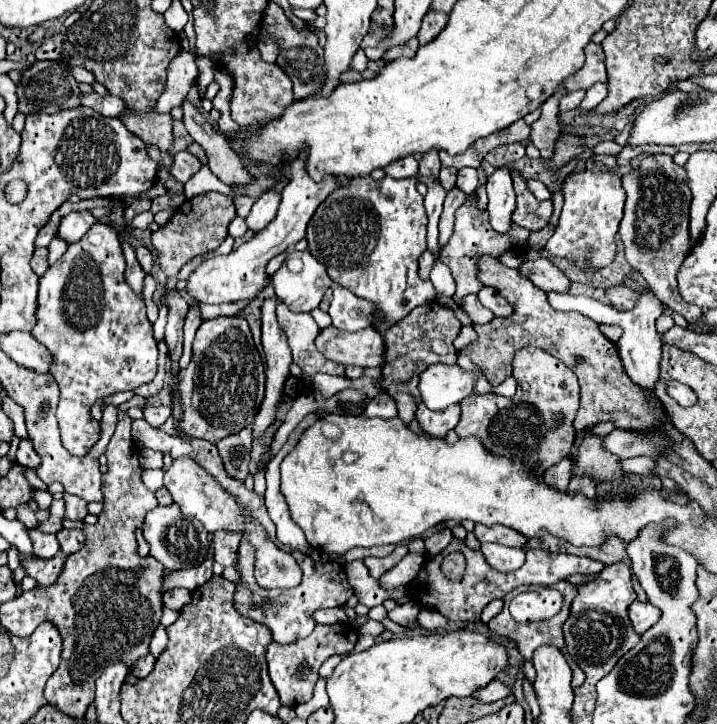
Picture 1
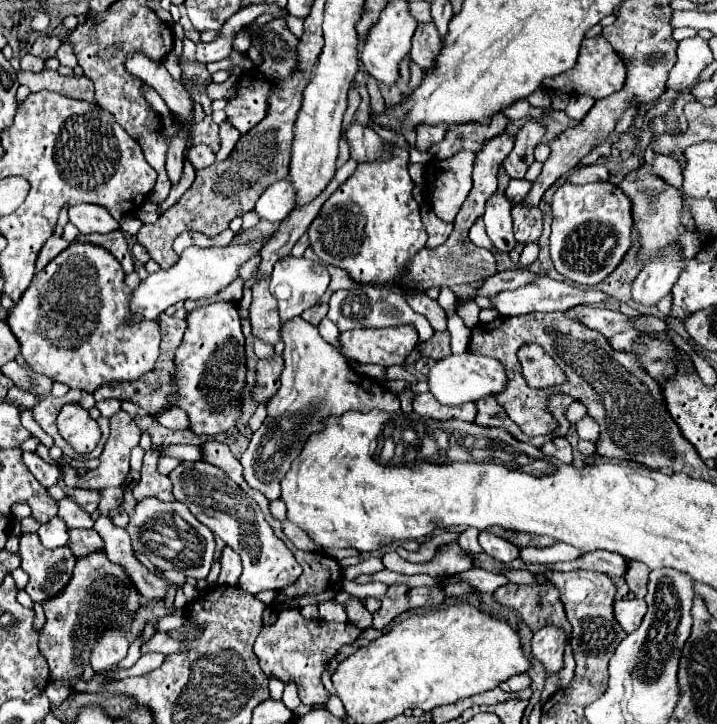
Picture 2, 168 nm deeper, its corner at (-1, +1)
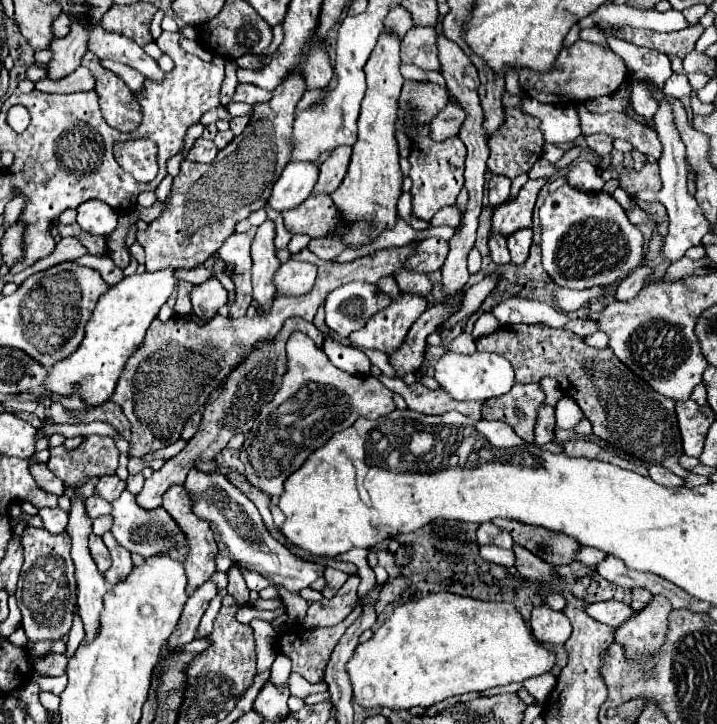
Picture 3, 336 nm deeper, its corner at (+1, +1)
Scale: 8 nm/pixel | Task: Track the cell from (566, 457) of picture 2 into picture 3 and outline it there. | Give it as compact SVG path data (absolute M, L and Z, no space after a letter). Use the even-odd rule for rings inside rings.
M542 404L538 408L538 416L536 416L536 426L534 426L534 442L536 444L550 444L554 442L554 406Z

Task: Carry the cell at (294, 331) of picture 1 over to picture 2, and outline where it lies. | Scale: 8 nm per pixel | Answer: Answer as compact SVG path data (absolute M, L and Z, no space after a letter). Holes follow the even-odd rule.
M296 316L292 320L286 320L282 326L282 340L284 340L284 372L280 376L282 384L280 384L276 396L268 402L268 418L252 434L250 446L240 458L240 462L244 466L244 480L254 490L260 490L268 500L280 498L280 480L290 470L292 460L304 448L308 436L322 428L322 424L320 424L322 418L326 418L326 416L338 418L348 410L356 410L356 412L370 412L374 408L384 410L384 412L398 412L400 410L398 396L390 394L380 382L376 382L372 378L362 378L360 374L356 374L352 370L352 366L348 364L348 360L318 334L316 326L312 326L304 318Z

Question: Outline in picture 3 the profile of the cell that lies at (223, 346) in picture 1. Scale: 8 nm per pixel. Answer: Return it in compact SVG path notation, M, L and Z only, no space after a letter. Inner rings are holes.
M210 278L192 288L190 300L192 300L194 314L198 314L200 318L206 318L208 322L212 316L216 316L216 310L220 306L228 304L228 292L216 278Z

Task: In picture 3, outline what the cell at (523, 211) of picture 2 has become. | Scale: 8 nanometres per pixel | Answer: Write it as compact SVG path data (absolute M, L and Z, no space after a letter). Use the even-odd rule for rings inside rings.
M518 230L518 234L512 234L508 238L508 250L512 256L512 264L524 264L528 258L528 250L532 246L532 230Z

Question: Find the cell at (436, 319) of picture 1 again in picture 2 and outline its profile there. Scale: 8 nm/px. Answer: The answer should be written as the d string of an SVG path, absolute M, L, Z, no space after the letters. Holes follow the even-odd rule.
M434 332L434 336L426 342L418 342L418 352L422 358L432 358L432 360L442 360L450 356L450 332Z

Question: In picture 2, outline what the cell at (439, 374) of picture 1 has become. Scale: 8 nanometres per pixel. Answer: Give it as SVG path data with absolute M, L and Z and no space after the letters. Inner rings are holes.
M464 352L460 356L452 354L444 360L438 360L428 372L428 386L430 386L432 396L438 402L456 406L456 404L464 404L464 402L472 402L484 396L498 394L506 386L506 376L504 376L504 368L494 358L474 356L474 354Z

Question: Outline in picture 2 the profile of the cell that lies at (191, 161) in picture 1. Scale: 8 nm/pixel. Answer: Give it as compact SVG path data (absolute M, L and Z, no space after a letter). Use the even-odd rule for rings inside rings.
M198 144L198 146L192 146L192 148L190 148L188 160L190 160L190 164L194 166L194 170L202 170L202 168L214 164L214 152L212 152L208 146Z

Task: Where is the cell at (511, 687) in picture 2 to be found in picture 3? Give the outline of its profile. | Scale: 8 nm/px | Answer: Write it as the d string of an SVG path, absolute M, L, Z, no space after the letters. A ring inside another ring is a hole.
M542 674L538 678L530 678L530 680L522 682L522 686L536 698L538 704L542 704L550 696L550 692L554 690L556 680L552 678L552 674Z

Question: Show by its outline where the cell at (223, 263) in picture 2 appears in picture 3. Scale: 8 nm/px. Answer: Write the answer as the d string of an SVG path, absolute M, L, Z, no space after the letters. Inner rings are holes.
M158 270L154 274L132 274L122 278L116 286L110 286L108 292L98 298L98 306L92 310L92 316L86 322L86 334L78 350L50 368L44 388L62 398L78 396L86 406L106 404L114 394L116 382L128 358L144 342L144 334L152 318L156 318L160 306L166 304L176 282L174 270Z

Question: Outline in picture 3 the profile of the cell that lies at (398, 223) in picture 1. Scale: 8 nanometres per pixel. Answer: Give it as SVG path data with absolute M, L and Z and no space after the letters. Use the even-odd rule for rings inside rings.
M382 32L378 38L376 48L372 50L364 72L366 72L366 94L362 100L362 110L360 110L360 118L358 118L358 142L352 146L352 162L348 166L348 174L342 180L342 186L338 186L336 192L332 192L334 204L338 206L338 210L342 210L342 216L352 222L352 230L350 234L346 234L344 238L320 238L320 240L310 240L308 250L312 254L316 254L322 260L334 260L344 248L362 248L370 242L374 242L378 238L378 234L384 228L392 228L396 222L396 202L402 194L402 172L400 172L400 156L398 156L398 144L394 138L396 132L396 118L398 118L398 98L400 98L400 90L402 90L402 74L398 70L400 66L400 40L394 38L394 34L386 34Z

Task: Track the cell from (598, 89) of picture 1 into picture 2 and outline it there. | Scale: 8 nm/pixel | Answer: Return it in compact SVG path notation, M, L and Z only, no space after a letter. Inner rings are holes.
M576 94L576 96L572 96L572 100L570 100L568 108L566 108L566 114L570 118L574 118L574 120L582 120L588 114L588 110L594 106L594 102L596 100L592 100L592 96Z

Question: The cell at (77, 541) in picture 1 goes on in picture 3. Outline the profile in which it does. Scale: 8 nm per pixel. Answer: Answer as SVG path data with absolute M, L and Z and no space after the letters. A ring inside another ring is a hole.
M94 534L90 536L90 554L92 554L94 562L98 564L100 574L104 574L110 568L110 554L108 554L108 548L104 546L100 536L94 536Z

